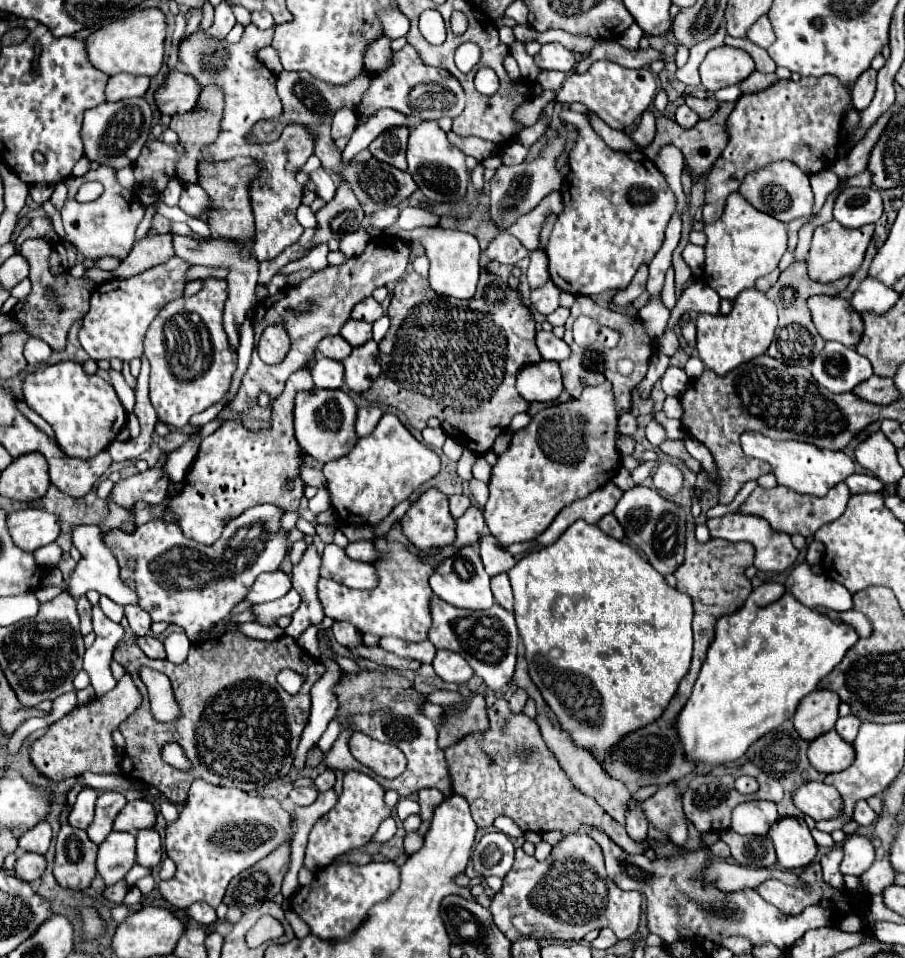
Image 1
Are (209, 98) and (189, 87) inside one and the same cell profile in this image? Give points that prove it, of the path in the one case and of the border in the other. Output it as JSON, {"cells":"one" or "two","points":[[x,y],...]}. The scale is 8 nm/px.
{"cells":"two","points":[[172,116],[177,114],[189,113],[192,109],[194,109],[194,107],[196,107],[197,105],[200,93],[202,92],[203,88]]}

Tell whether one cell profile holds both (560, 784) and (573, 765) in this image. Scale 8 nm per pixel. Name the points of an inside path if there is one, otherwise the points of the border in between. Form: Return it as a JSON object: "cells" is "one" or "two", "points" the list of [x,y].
{"cells":"two","points":[[550,751],[558,759],[562,769],[568,774],[570,781],[578,789],[581,789],[582,793],[587,794]]}

